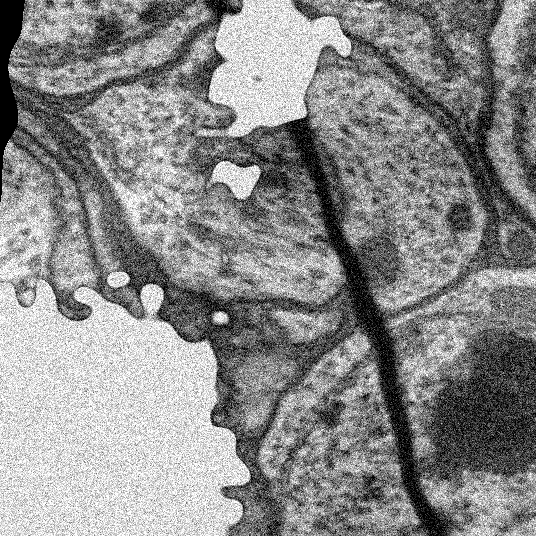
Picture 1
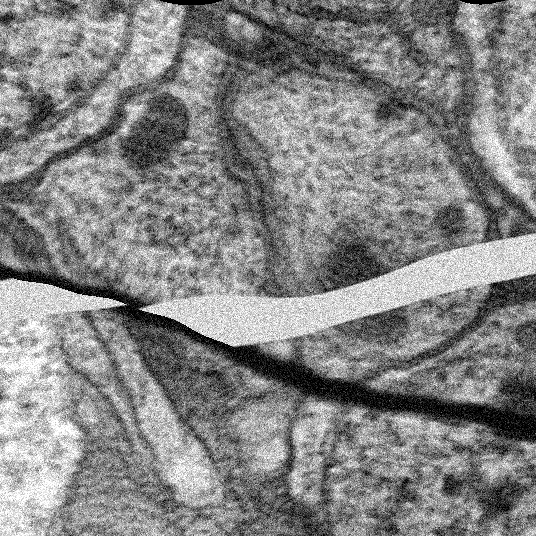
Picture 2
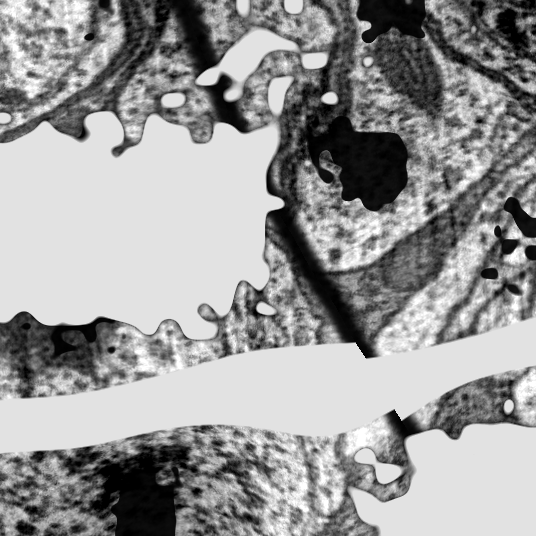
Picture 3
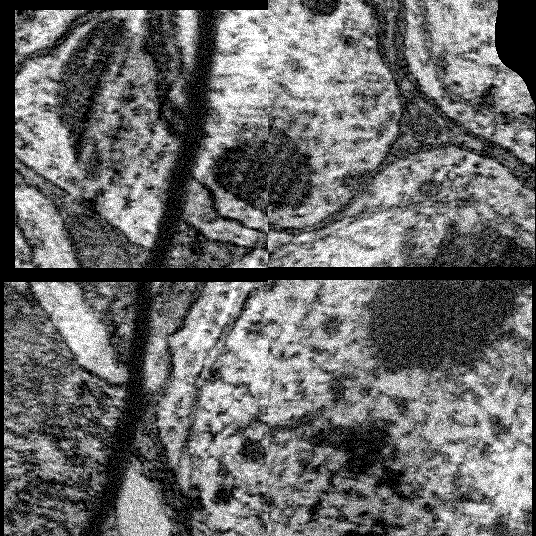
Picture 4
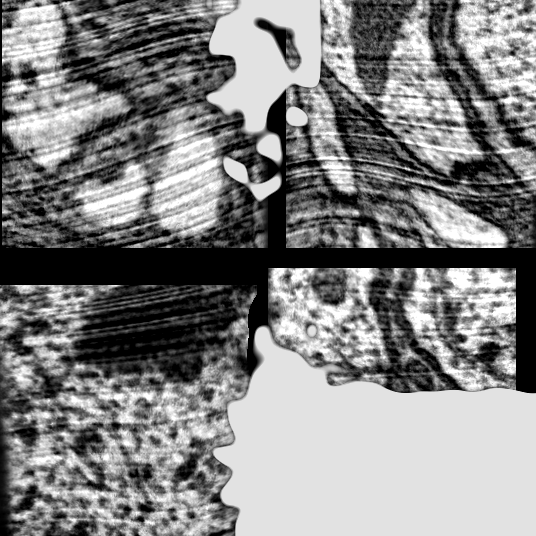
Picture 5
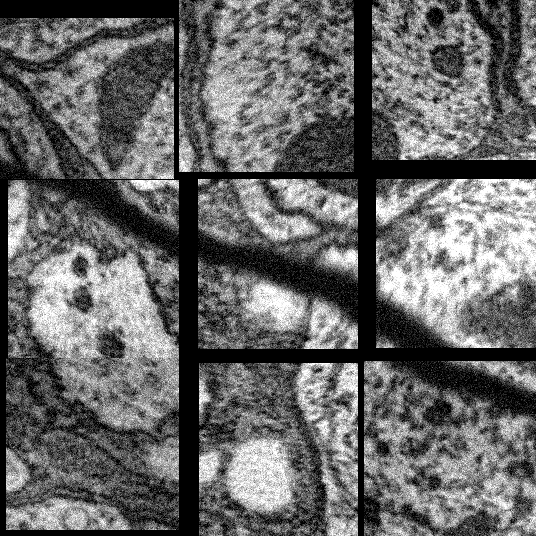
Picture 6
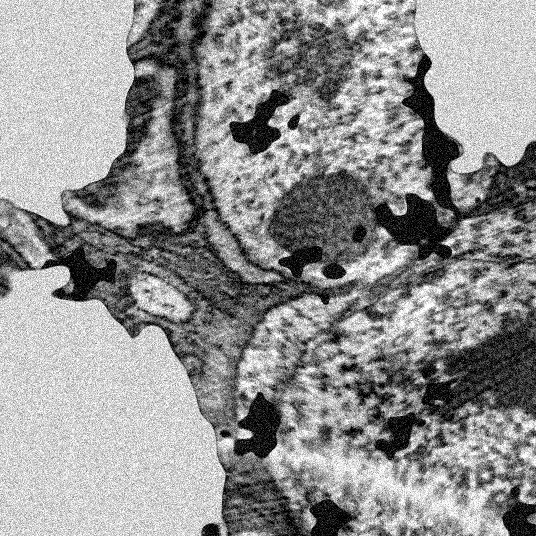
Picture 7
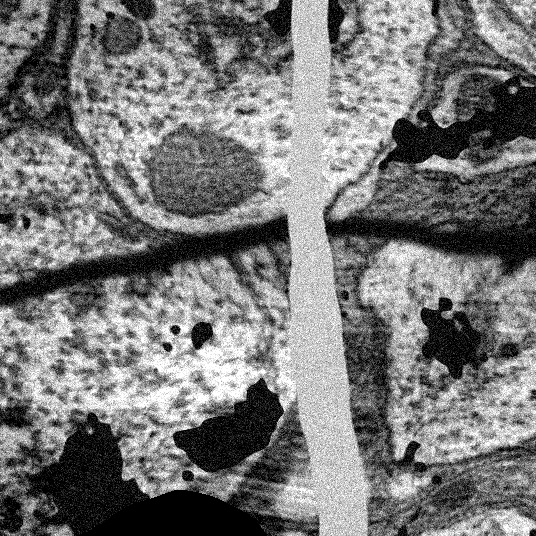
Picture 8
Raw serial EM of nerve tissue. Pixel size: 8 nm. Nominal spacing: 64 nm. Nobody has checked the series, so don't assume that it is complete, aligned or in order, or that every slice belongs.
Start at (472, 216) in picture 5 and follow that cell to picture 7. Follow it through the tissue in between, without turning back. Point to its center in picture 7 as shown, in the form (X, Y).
(149, 292)

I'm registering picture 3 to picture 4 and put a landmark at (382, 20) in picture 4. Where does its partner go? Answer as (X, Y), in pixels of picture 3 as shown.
(147, 10)

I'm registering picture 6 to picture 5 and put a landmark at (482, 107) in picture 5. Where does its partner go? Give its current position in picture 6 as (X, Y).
(220, 142)

